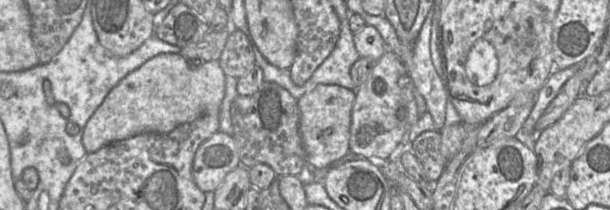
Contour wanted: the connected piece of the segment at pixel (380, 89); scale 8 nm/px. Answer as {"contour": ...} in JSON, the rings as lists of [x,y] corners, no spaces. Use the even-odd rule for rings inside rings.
{"contour":[[[389,49],[375,61],[368,79],[356,87],[351,112],[350,152],[366,158],[388,159],[420,115],[414,97],[414,84],[402,61]]]}

